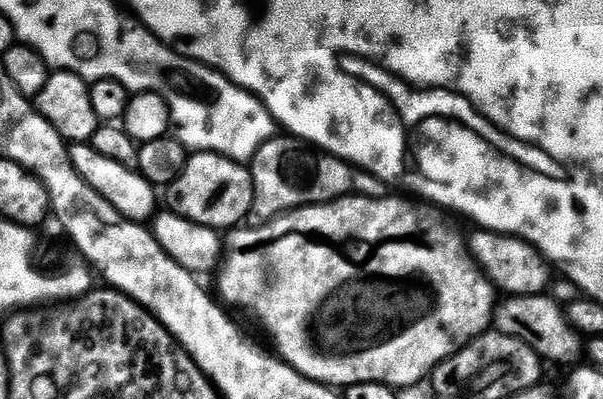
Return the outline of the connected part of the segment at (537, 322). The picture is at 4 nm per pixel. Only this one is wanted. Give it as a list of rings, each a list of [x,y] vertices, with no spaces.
[[[550,295],[509,296],[507,299],[501,300],[497,304],[494,314],[494,329],[495,332],[522,339],[545,362],[557,361],[560,365],[568,365],[571,361],[582,357],[586,349],[581,334],[568,321],[565,306],[561,305],[559,301],[555,301]]]

